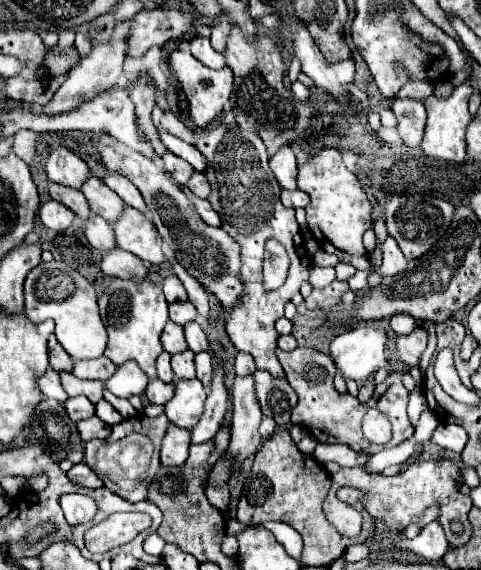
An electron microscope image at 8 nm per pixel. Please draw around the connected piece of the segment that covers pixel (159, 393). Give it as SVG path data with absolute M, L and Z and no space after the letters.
M155 378L155 380L151 380L147 384L145 396L147 396L147 400L151 404L165 404L165 402L169 402L173 398L173 390L175 390L175 384L173 382L171 384L165 384L159 378Z

